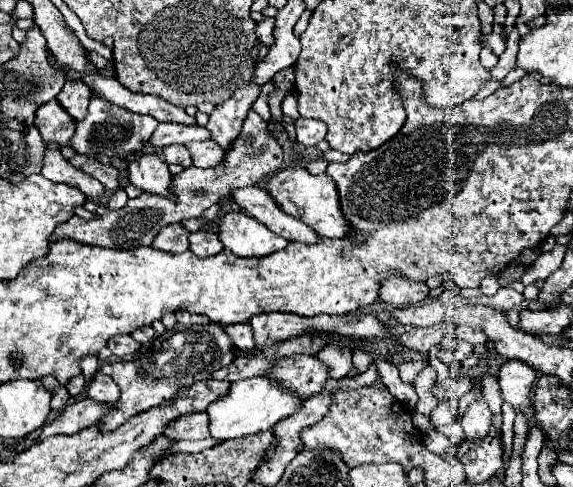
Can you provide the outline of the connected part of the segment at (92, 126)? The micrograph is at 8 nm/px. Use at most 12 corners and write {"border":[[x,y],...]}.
{"border":[[100,96],[68,146],[82,156],[140,152],[158,122]]}

